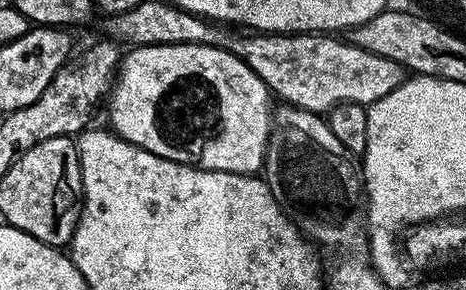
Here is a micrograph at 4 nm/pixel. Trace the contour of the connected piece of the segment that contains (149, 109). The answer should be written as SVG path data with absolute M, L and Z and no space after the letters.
M150 44L148 46L133 46L129 51L129 55L127 52L121 58L110 94L106 99L109 123L107 126L115 134L158 157L166 157L175 163L185 163L187 167L201 167L203 171L225 171L226 173L252 177L263 168L264 154L268 148L268 135L272 131L274 99L270 94L269 87L263 83L250 65L244 63L234 53L227 52L226 49L212 48L210 45L204 44Z

